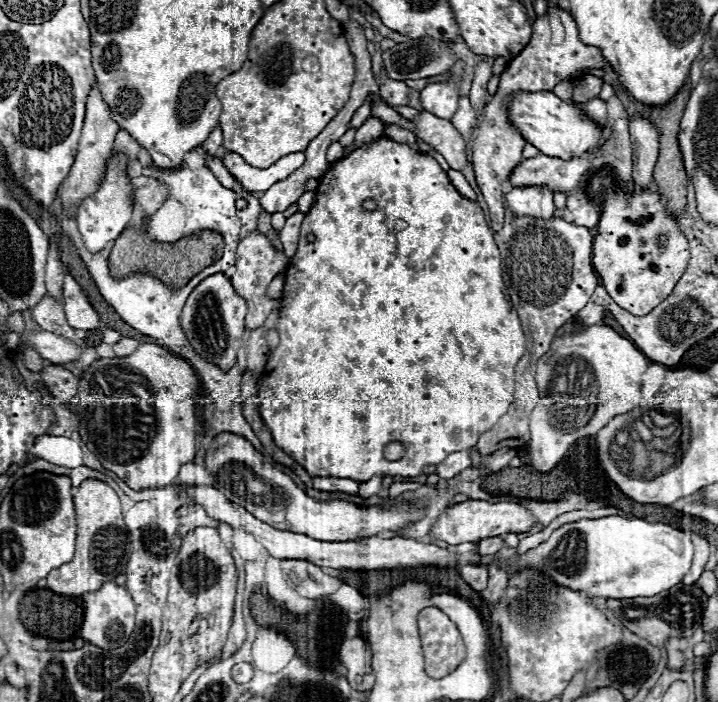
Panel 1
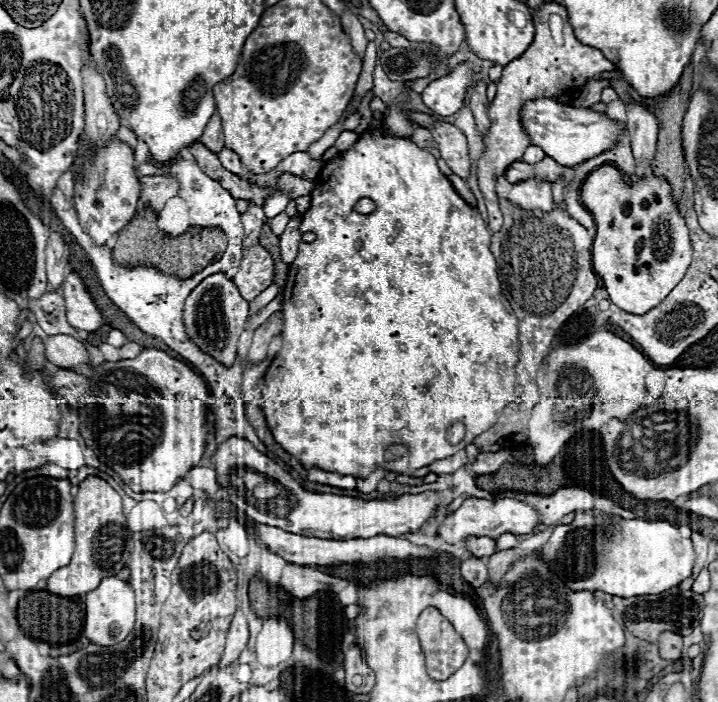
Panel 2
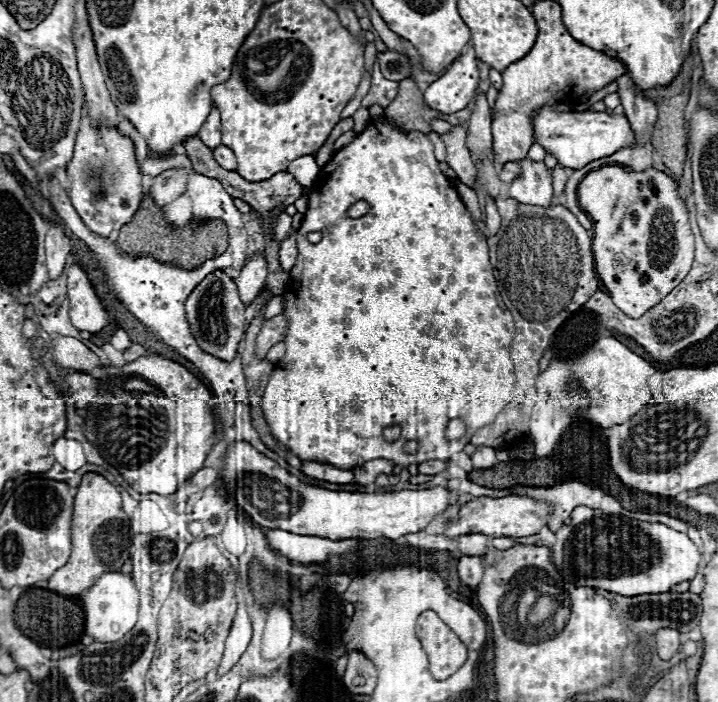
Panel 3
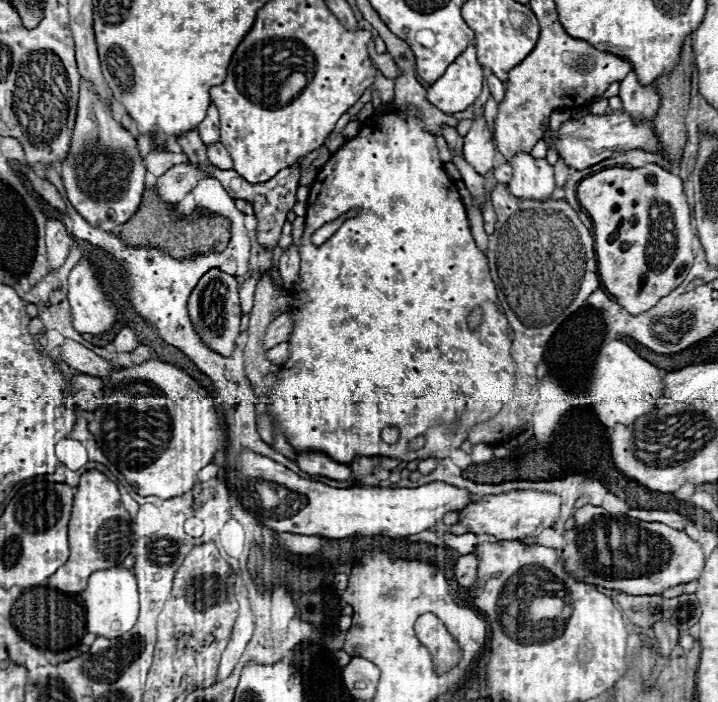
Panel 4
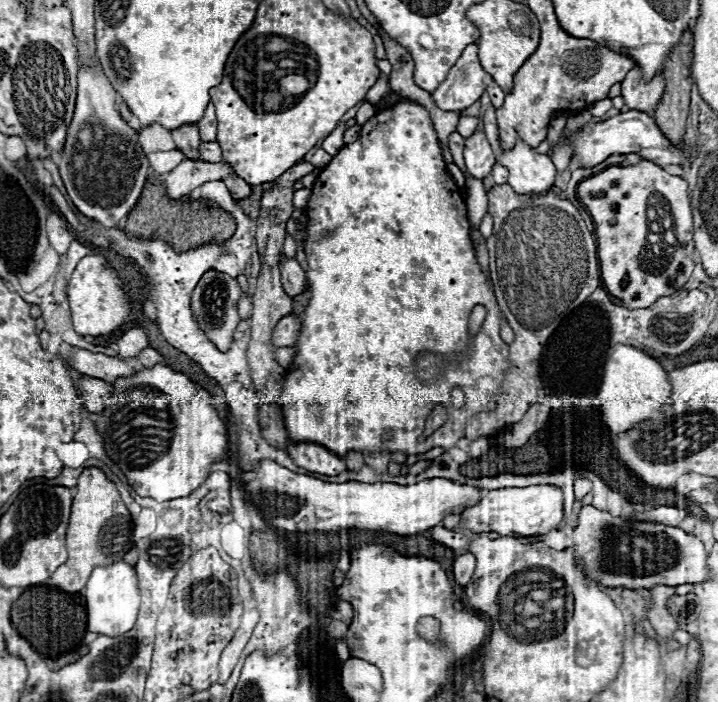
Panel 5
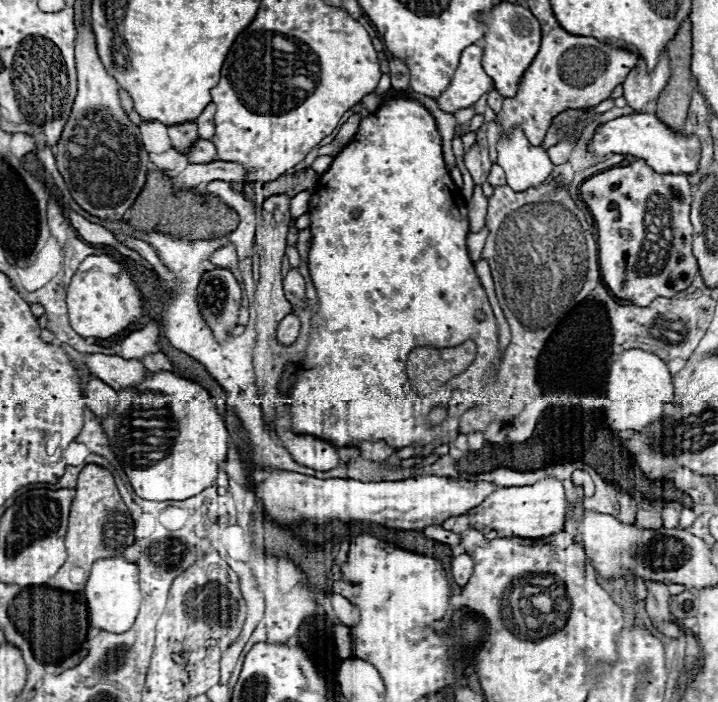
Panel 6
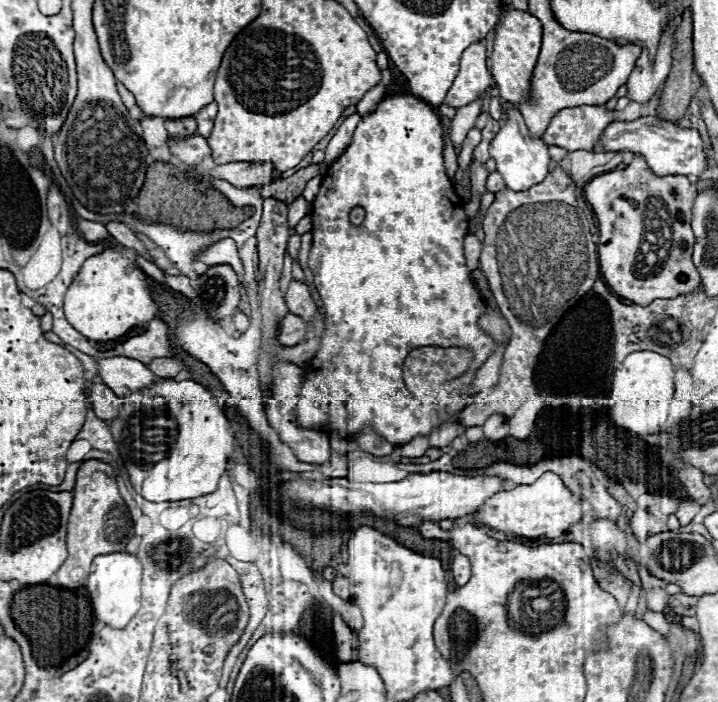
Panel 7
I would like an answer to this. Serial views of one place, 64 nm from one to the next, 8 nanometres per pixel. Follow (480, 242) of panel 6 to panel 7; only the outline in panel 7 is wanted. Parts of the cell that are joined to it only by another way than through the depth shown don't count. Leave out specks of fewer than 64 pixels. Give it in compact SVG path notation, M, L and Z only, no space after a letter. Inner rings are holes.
M468 234L464 238L464 258L466 258L466 266L468 270L476 270L478 268L478 258L480 258L480 242L474 234Z

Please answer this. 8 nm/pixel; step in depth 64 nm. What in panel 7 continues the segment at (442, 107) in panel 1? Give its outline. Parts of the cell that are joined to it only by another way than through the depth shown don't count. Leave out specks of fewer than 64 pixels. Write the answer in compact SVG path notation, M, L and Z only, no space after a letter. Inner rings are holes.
M482 42L472 44L470 48L464 50L462 60L460 60L460 72L446 94L444 104L452 108L466 106L474 102L488 86L492 78L486 70L486 46Z

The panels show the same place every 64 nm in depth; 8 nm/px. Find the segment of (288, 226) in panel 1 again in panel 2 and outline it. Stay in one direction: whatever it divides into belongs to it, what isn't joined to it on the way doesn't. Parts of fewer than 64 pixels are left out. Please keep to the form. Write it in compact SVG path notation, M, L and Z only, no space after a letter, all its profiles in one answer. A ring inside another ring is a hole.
M292 216L292 220L288 222L284 234L280 236L280 256L282 256L284 264L292 264L292 260L298 254L298 242L300 242L298 226L300 226L300 218Z

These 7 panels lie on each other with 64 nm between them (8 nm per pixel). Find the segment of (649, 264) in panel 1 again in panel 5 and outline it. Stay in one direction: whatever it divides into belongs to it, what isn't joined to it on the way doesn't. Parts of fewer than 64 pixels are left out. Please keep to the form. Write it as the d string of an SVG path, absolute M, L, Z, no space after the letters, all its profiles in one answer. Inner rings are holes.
M642 160L634 166L610 166L604 172L582 180L578 196L588 208L596 224L596 246L600 260L600 274L606 290L620 298L626 308L648 308L660 296L672 296L692 276L696 266L694 242L692 242L692 214L688 198L688 182L680 176L672 176L654 164Z

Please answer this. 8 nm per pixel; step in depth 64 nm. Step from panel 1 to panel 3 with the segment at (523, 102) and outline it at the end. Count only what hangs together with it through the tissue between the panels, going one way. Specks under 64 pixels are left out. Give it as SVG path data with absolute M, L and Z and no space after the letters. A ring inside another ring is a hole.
M540 108L534 116L534 132L536 142L546 148L546 152L554 154L558 162L566 168L584 168L586 164L600 160L604 156L612 156L620 148L630 148L636 144L636 136L628 124L626 116L612 116L606 112L564 112L556 114L554 108Z

